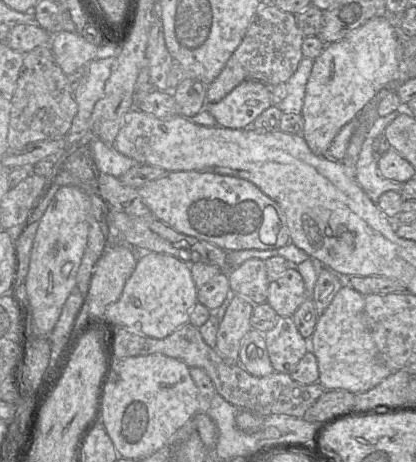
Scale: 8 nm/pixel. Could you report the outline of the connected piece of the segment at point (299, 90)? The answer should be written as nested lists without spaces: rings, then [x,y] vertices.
[[[303,57],[294,74],[286,81],[286,97],[277,105],[282,113],[301,113],[313,62],[314,60]]]

